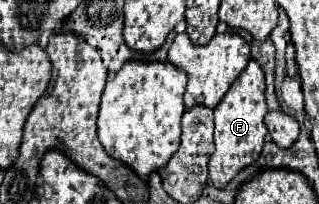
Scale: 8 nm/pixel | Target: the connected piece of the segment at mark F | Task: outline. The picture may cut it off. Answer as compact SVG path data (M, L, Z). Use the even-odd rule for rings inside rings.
M251 59L215 107L215 153L209 159L209 183L225 187L243 167L251 165L259 157L267 137L267 127L263 123L265 113L265 75L259 63Z

